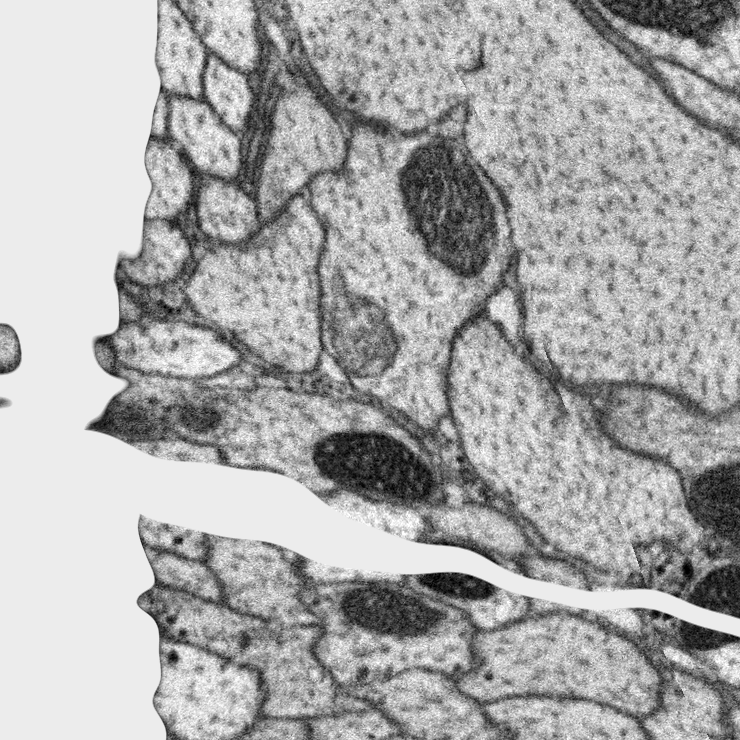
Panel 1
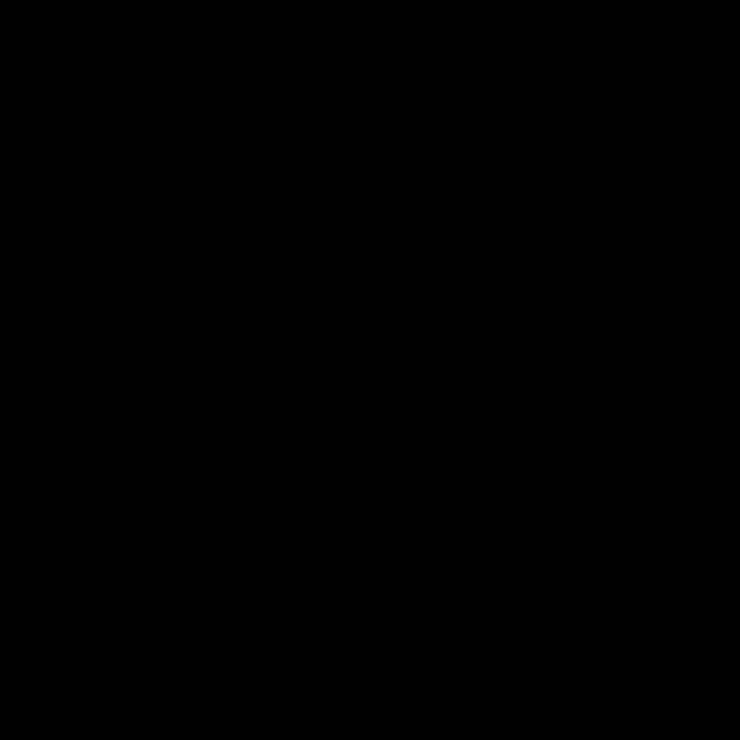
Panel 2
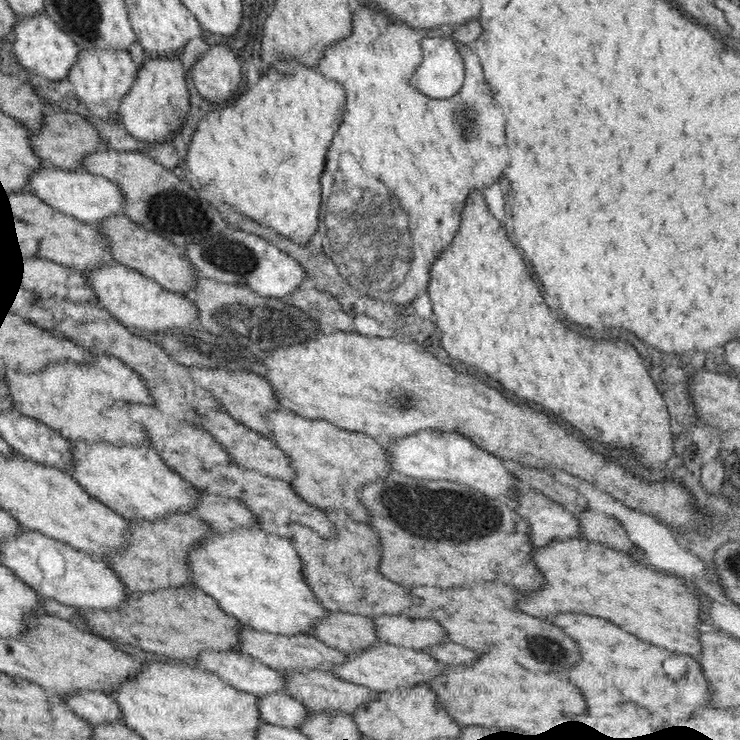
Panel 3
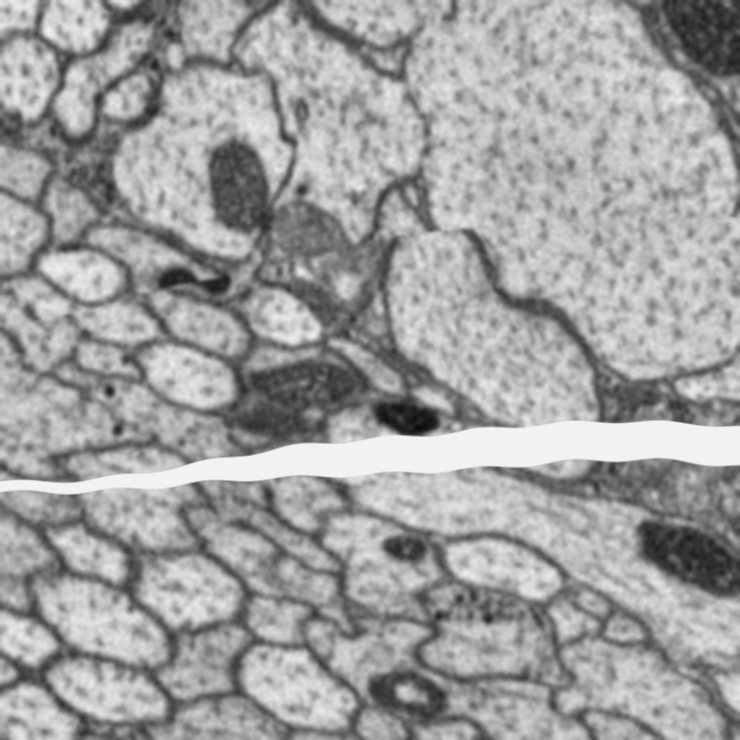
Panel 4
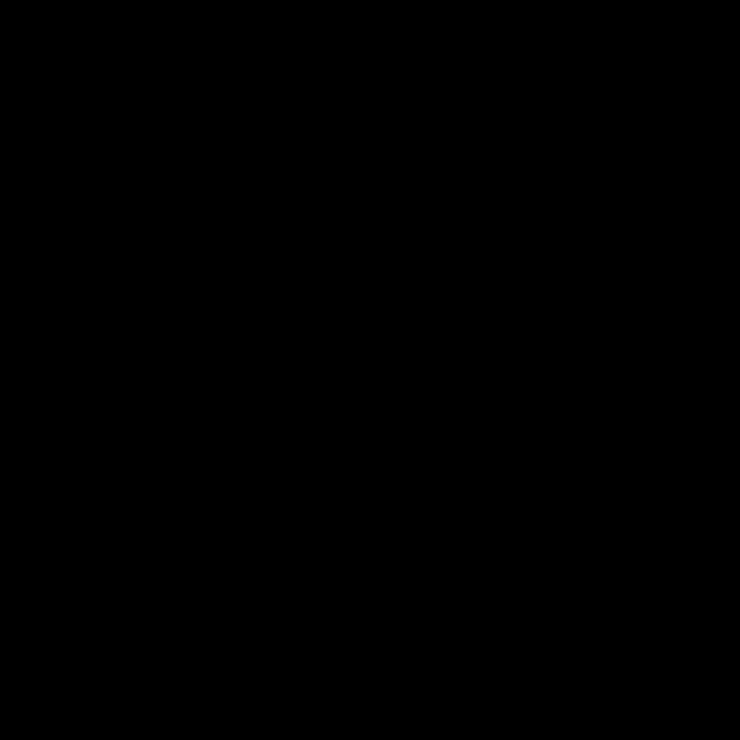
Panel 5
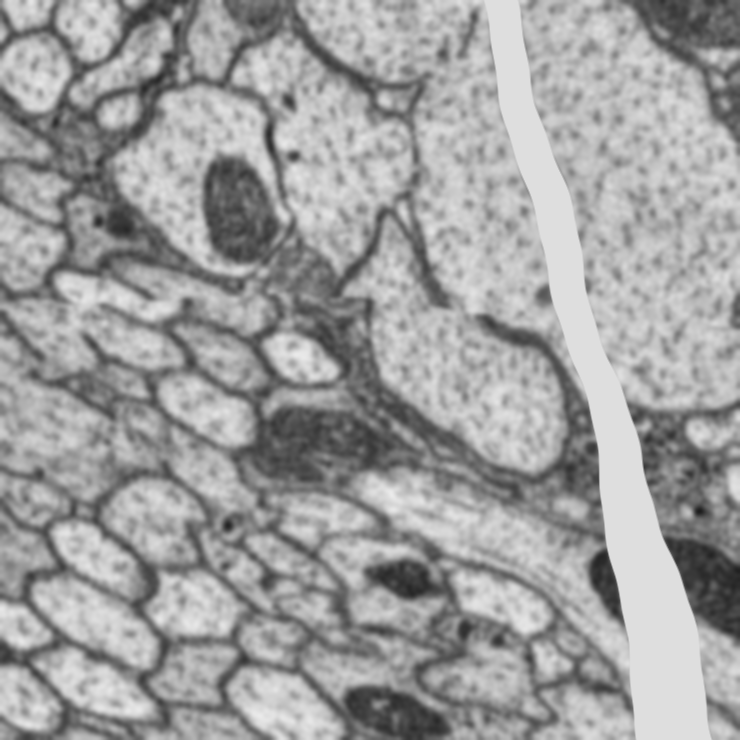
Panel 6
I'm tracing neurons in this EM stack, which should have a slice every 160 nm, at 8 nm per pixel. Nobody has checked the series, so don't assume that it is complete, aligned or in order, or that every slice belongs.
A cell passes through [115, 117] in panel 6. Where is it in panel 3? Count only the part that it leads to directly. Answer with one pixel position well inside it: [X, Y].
[217, 73]

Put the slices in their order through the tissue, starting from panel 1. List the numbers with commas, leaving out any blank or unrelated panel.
1, 3, 4, 6

